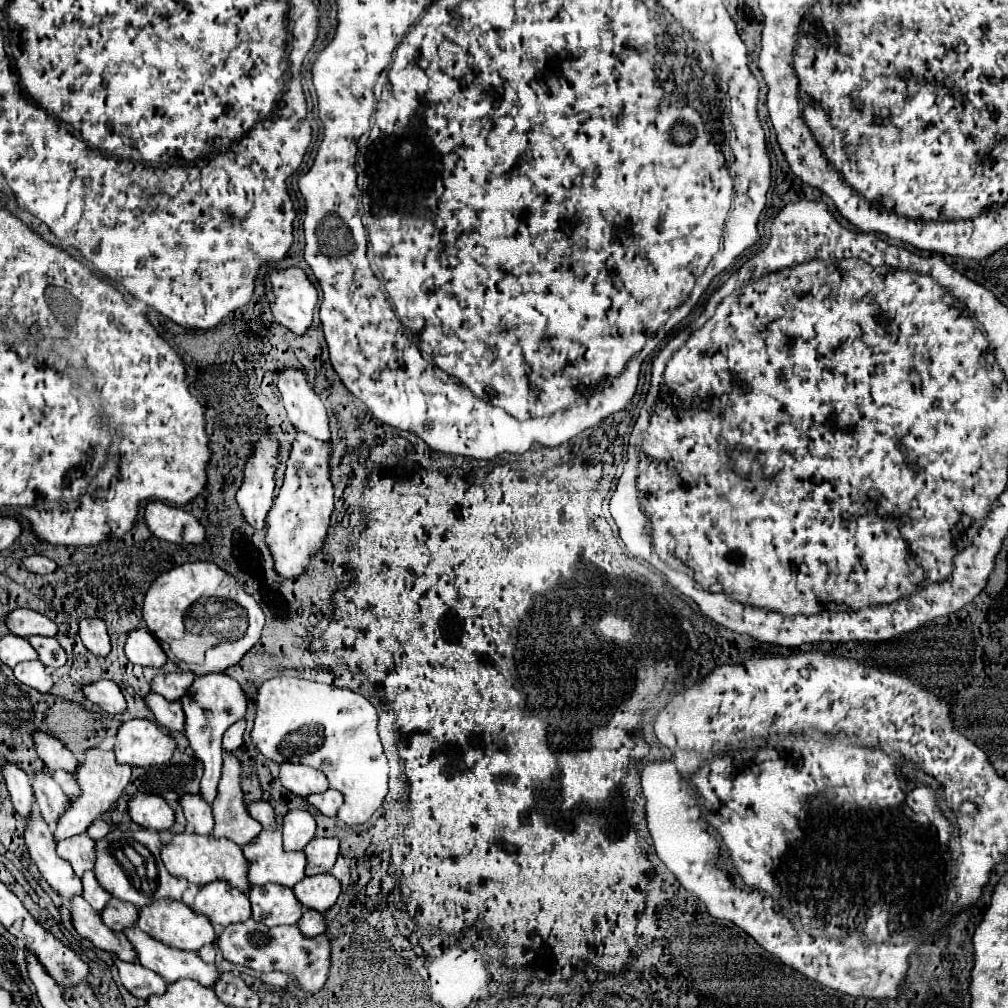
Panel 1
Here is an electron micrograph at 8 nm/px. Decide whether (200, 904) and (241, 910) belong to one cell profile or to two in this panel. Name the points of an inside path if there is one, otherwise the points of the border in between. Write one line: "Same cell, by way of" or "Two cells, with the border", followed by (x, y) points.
Same cell, by way of (208, 909), (233, 903)

